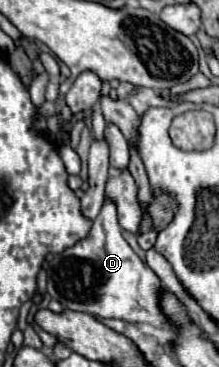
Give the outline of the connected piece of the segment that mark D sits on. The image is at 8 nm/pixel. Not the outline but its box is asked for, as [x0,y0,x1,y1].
[48,200,174,332]

